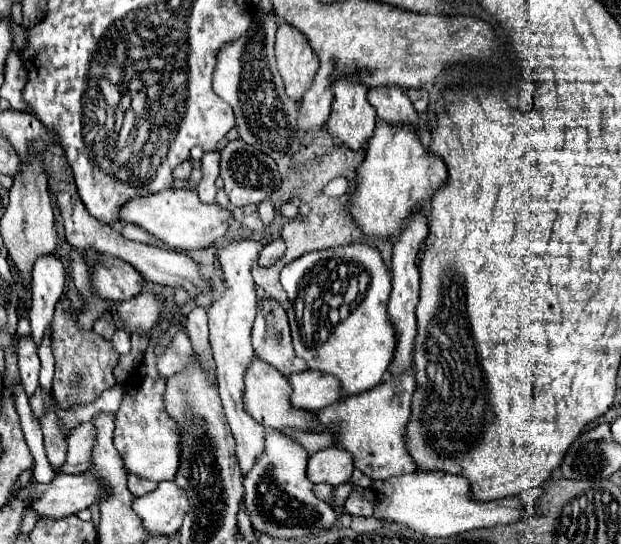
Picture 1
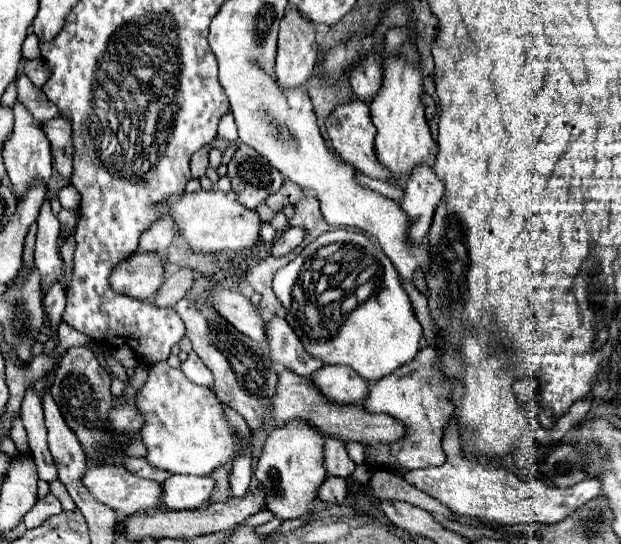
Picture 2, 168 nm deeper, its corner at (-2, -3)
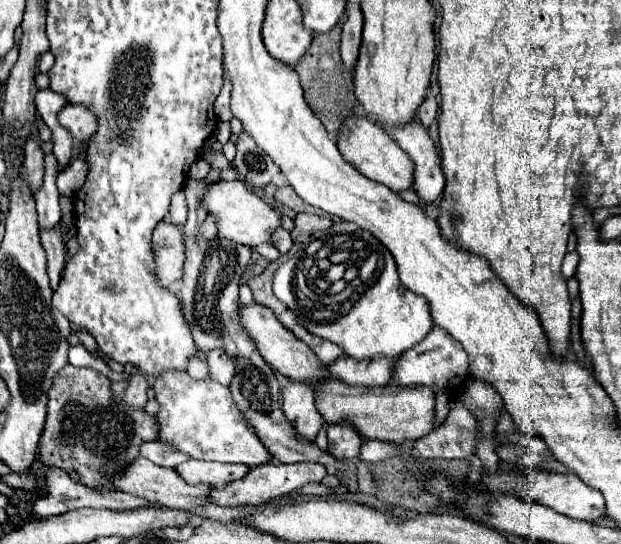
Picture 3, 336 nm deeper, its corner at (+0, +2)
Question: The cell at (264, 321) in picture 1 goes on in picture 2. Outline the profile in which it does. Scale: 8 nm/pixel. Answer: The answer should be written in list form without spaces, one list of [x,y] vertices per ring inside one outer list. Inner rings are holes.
[[[273,316],[265,322],[265,334],[267,334],[267,354],[271,362],[277,362],[285,366],[287,370],[309,378],[315,370],[319,370],[323,364],[315,358],[311,358],[291,326],[285,318]]]

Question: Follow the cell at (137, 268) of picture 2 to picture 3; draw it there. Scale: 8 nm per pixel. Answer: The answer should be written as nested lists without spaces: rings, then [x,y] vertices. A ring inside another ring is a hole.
[[[163,219],[153,231],[153,253],[157,261],[159,281],[169,287],[183,277],[185,263],[185,245],[183,229],[173,225],[169,219]]]

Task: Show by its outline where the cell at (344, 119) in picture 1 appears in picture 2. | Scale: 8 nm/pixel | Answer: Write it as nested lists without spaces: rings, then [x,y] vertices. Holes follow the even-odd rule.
[[[353,100],[353,102],[347,102],[347,104],[341,104],[339,108],[335,108],[335,112],[331,112],[331,116],[327,118],[325,122],[327,126],[327,134],[329,134],[329,140],[335,148],[335,152],[347,162],[351,164],[353,168],[357,168],[359,172],[371,176],[371,178],[377,178],[377,180],[391,180],[391,174],[389,170],[383,166],[379,166],[377,158],[375,158],[375,126],[371,122],[371,114],[369,114],[369,106],[361,100]]]

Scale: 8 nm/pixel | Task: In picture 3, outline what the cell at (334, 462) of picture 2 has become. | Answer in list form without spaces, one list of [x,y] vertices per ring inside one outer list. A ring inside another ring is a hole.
[[[347,421],[333,423],[333,425],[329,425],[327,435],[329,435],[329,453],[331,455],[347,457],[347,459],[353,459],[359,455],[363,437],[357,433],[357,429],[353,429],[351,423],[347,423]]]

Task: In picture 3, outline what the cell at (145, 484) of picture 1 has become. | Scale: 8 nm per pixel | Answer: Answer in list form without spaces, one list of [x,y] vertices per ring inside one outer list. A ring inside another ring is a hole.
[[[161,441],[143,443],[141,455],[163,467],[177,467],[187,459],[187,455],[179,455],[179,451],[173,451],[173,447],[169,447],[169,443],[161,443]]]

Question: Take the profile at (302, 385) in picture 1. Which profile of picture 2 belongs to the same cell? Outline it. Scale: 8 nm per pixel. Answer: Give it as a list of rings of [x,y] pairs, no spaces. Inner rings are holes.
[[[323,366],[311,376],[317,390],[335,404],[357,404],[367,396],[367,382],[355,376],[347,366]]]

